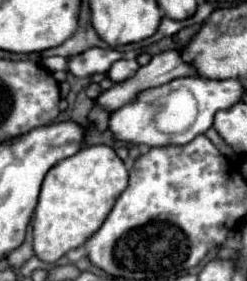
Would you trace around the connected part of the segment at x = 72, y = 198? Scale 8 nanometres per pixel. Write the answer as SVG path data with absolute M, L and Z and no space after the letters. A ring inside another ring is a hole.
M92 145L54 165L40 191L34 213L34 253L46 263L56 263L68 251L82 247L102 227L114 201L128 185L128 171L114 149Z

